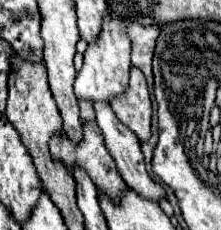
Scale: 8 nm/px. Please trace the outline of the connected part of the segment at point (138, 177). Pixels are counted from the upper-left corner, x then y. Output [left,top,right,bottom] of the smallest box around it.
[94,102,164,202]

